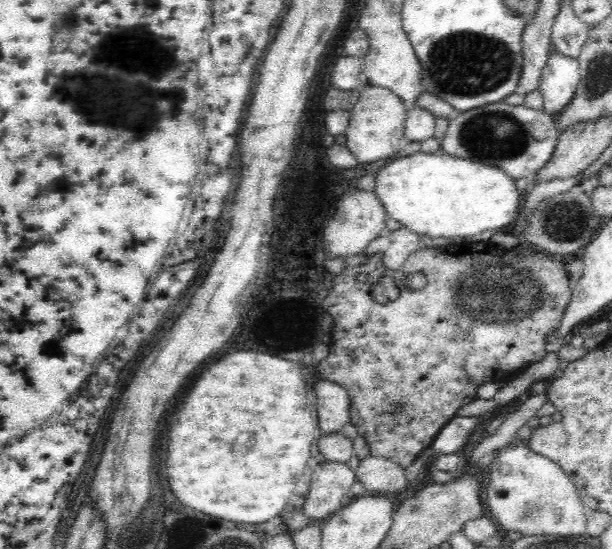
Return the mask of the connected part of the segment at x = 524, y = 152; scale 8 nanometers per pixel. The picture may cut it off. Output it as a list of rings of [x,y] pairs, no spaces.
[[[498,101],[462,112],[454,120],[449,119],[440,149],[444,149],[444,154],[498,167],[516,181],[531,178],[552,157],[559,135],[552,116],[544,110]]]

